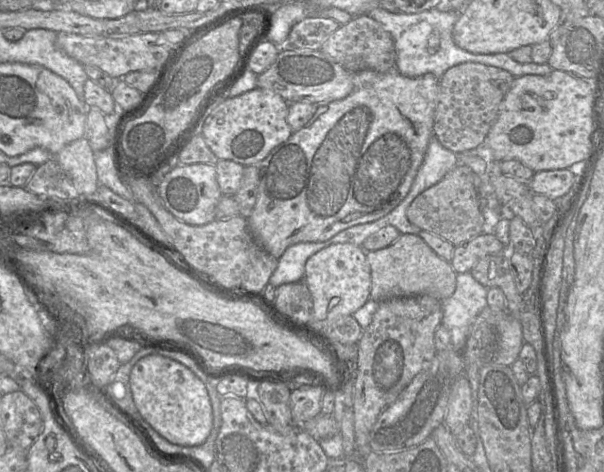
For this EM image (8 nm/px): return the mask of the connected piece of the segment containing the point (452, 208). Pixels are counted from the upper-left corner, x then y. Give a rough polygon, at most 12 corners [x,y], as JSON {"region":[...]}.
{"region":[[458,164],[407,209],[454,246],[483,232],[477,174]]}

